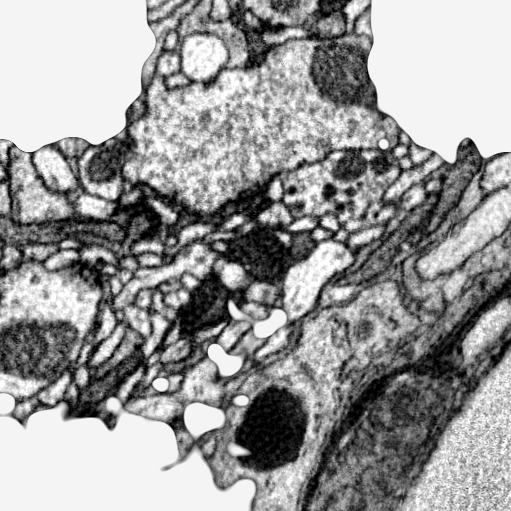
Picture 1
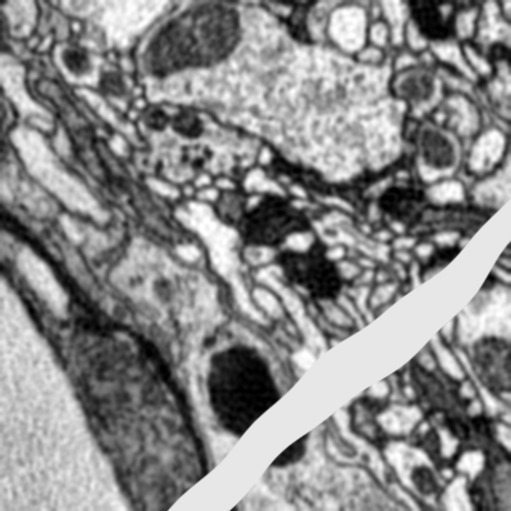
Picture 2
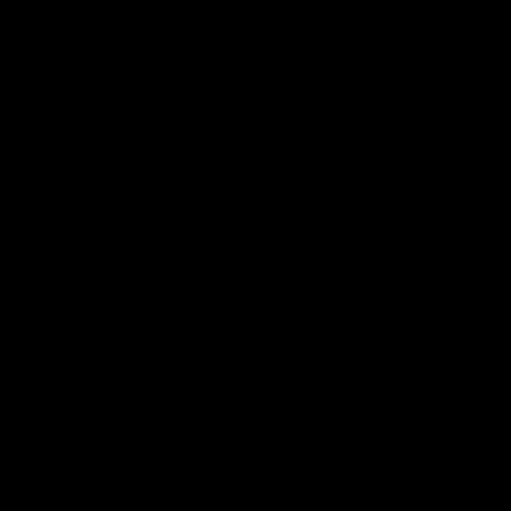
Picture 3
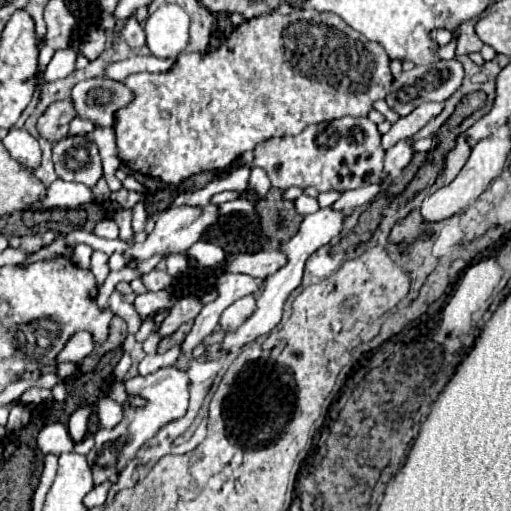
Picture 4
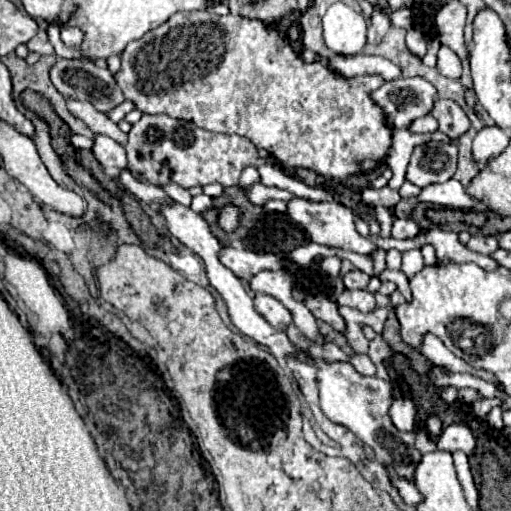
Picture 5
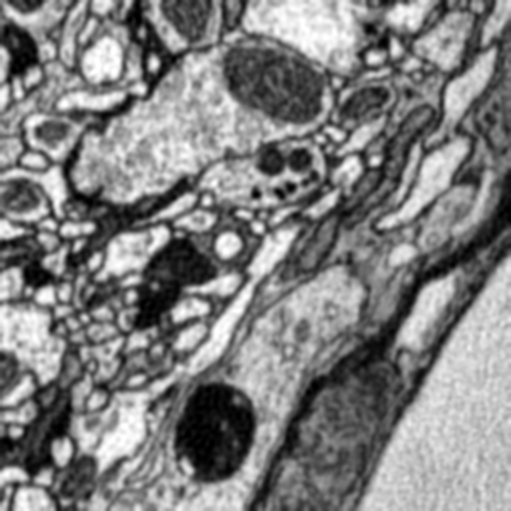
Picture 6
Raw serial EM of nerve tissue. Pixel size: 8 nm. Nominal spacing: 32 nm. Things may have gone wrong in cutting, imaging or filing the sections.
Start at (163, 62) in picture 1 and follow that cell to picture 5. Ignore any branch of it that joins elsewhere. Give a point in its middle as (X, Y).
(381, 21)

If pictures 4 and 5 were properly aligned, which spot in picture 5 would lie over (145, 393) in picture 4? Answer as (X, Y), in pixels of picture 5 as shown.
(365, 393)

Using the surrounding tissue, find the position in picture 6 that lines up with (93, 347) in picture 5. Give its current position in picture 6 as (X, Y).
(369, 368)

